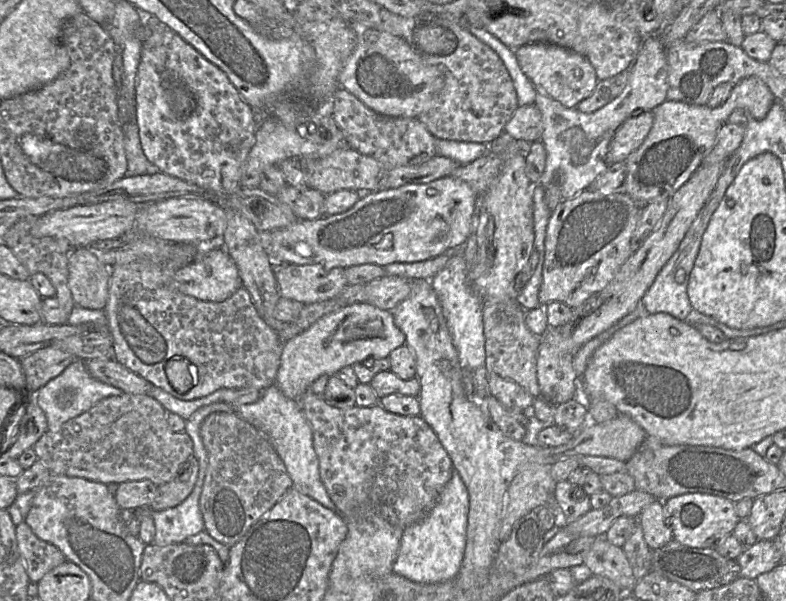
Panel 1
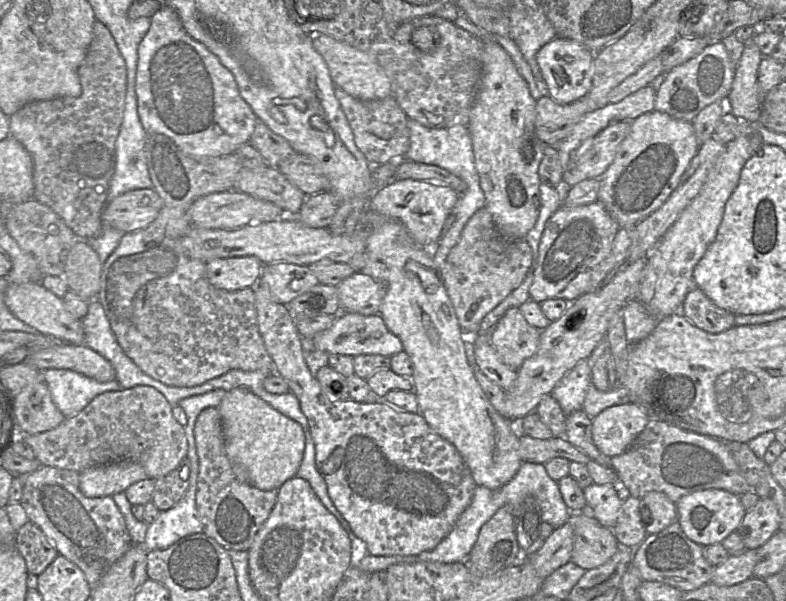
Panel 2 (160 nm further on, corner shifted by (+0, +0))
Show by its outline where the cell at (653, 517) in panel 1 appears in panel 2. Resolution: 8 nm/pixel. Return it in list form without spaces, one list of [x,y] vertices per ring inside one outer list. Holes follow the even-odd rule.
[[[650,491],[641,498],[642,519],[644,507],[648,508],[651,514],[651,522],[646,524],[648,534],[657,534],[677,520],[676,503],[663,492]]]

